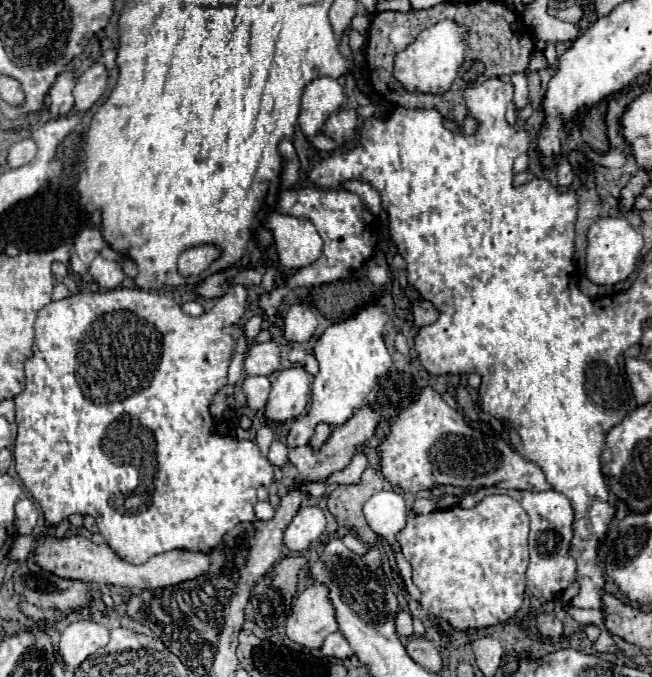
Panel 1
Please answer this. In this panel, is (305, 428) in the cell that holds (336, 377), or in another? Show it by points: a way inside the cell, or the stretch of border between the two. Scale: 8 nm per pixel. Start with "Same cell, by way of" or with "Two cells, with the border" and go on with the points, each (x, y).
Same cell, by way of (329, 404)

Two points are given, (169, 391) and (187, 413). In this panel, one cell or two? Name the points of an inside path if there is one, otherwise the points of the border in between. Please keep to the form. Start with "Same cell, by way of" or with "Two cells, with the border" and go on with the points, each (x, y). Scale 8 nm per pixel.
Same cell, by way of (177, 408), (187, 409)

